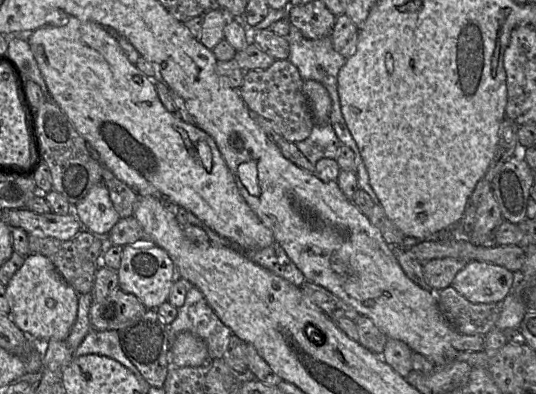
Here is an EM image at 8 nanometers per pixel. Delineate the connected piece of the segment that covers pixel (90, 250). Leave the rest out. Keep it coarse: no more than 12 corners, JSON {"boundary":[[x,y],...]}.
{"boundary":[[85,229],[67,241],[28,234],[78,294],[92,292],[103,237]]}

